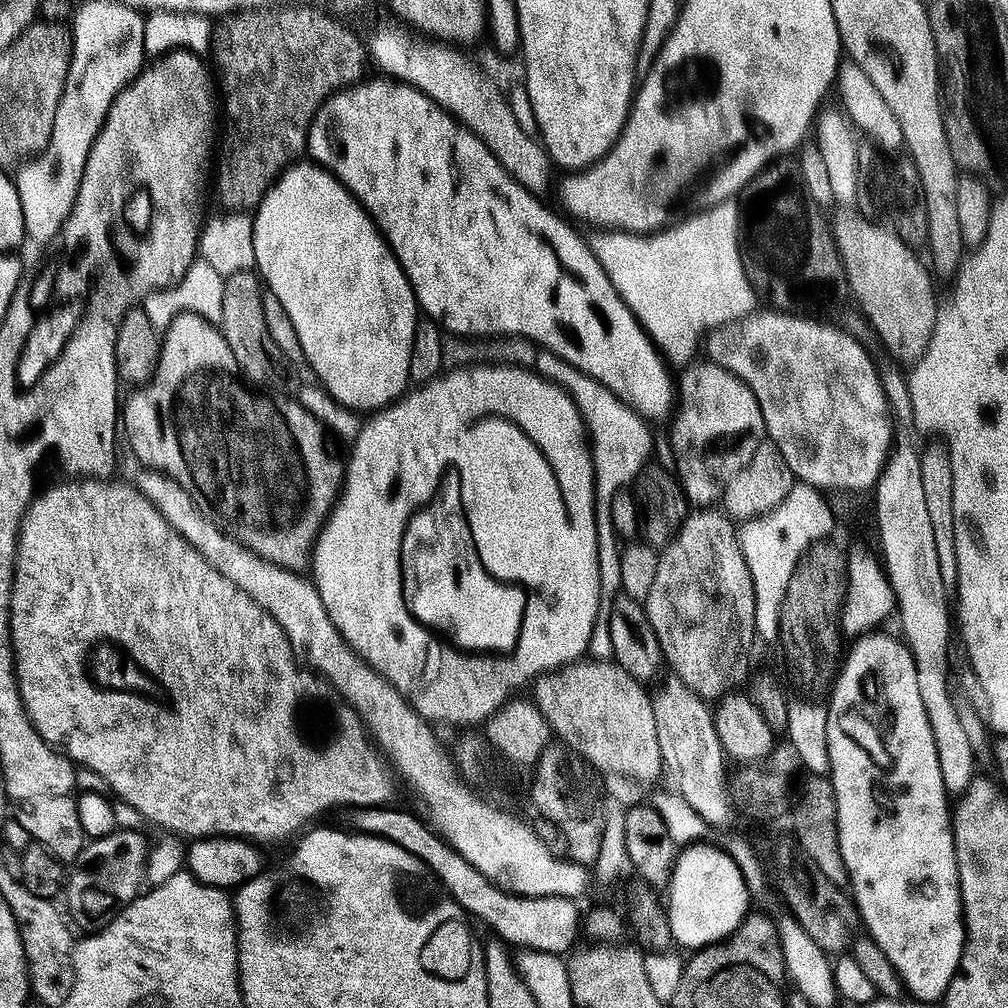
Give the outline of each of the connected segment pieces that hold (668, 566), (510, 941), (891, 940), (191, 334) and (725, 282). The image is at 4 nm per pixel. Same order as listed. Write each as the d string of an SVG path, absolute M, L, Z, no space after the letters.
M704 506L689 513L679 530L679 534L677 534L671 543L665 545L661 551L657 577L654 578L654 583L650 586L650 592L647 594L644 605L647 610L647 616L650 618L650 624L654 627L655 636L659 640L660 651L664 655L667 667L670 666L672 668L670 670L678 676L680 681L686 683L688 689L694 690L694 692L704 698L705 701L714 702L739 689L736 687L740 685L740 687L743 687L745 685L745 682L750 676L750 669L748 670L747 668L750 650L753 642L756 642L755 592L752 576L741 549L739 531L732 518L728 516L726 512Z
M377 806L375 808L353 808L347 816L352 822L351 827L360 834L371 834L380 836L384 840L394 842L398 846L402 846L410 854L420 861L425 869L428 868L434 875L440 879L440 884L445 888L445 892L459 907L461 911L472 914L480 921L484 922L499 939L503 940L511 947L520 946L519 948L529 951L546 951L547 953L555 953L563 955L566 950L573 949L573 942L577 932L580 932L580 914L578 918L578 905L573 899L566 897L534 897L520 896L503 887L498 888L495 881L487 876L483 876L477 868L470 862L466 862L466 858L462 858L462 854L458 854L458 850L454 850L451 844L444 839L443 836L437 834L423 819L419 820L412 812L403 812L400 808L392 808L393 806Z
M877 630L859 637L856 644L843 657L840 677L832 688L832 697L826 700L828 721L826 722L826 742L829 746L830 779L836 795L836 821L840 835L840 849L844 865L848 871L850 896L859 912L863 927L868 927L867 935L881 948L900 978L907 995L917 1002L923 1000L943 1001L947 987L959 968L965 940L963 906L960 902L959 870L956 868L955 838L953 836L953 809L949 806L950 793L942 782L942 770L938 770L938 750L934 746L934 734L926 718L926 706L918 694L918 674L912 652L907 644L892 636L883 636Z
M181 312L172 317L168 327L163 329L160 341L160 356L153 374L143 386L137 387L128 397L122 400L122 436L128 439L132 452L144 463L145 469L161 472L169 476L228 536L233 536L240 544L245 544L249 550L256 552L263 560L274 562L291 572L303 573L312 562L312 545L316 543L320 529L332 512L336 498L344 486L345 457L339 456L332 449L329 433L323 424L307 412L295 399L284 394L269 394L259 387L253 386L240 375L238 362L234 362L234 354L230 354L230 346L226 346L226 338L220 333L219 327L213 321L202 318L197 312Z
M732 202L715 204L679 221L675 226L651 234L596 230L593 236L587 237L588 247L598 258L602 270L606 270L606 278L610 278L622 302L630 306L634 318L643 326L669 365L687 365L695 357L692 355L696 348L698 352L698 341L706 330L741 320L757 307L758 297L747 280L740 256L742 227L740 212L734 205Z

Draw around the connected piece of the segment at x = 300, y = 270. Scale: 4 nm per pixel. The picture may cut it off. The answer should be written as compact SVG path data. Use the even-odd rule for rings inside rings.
M297 162L284 169L280 179L268 189L268 193L261 198L254 212L252 229L254 230L254 258L256 268L266 285L267 291L273 292L282 302L282 310L290 314L290 322L294 322L294 331L298 334L298 342L302 342L302 350L307 367L312 367L312 372L317 376L323 389L348 409L379 410L395 401L409 387L410 354L412 343L418 323L418 305L416 295L412 292L412 283L408 281L408 275L396 260L396 255L388 245L376 223L368 216L367 210L356 201L355 196L349 192L341 180L336 179L326 168L320 167L315 162Z

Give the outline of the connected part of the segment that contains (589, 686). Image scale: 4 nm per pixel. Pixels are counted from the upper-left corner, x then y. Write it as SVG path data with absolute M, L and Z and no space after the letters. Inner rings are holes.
M581 658L554 672L537 676L531 685L530 696L538 711L545 716L551 731L557 737L560 735L565 740L563 743L593 769L601 773L613 772L616 776L633 776L636 780L652 780L662 772L662 761L654 726L652 698L647 691L644 693L644 688L641 681L630 678L630 674L626 674L626 670L622 670L622 666L618 666L611 659Z

